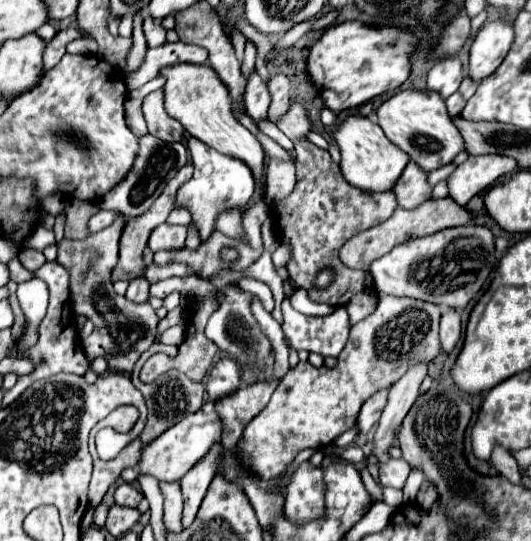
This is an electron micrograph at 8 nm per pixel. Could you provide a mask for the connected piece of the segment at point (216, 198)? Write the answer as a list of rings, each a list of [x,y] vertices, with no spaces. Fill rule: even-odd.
[[[196,138],[188,140],[188,150],[192,156],[194,174],[190,180],[186,180],[186,184],[182,184],[178,188],[174,206],[186,208],[192,214],[190,226],[196,226],[200,242],[206,242],[216,232],[214,224],[216,224],[218,214],[222,214],[226,210],[234,210],[234,208],[238,208],[240,212],[246,210],[246,206],[250,204],[250,198],[254,194],[254,178],[252,178],[252,172],[246,168],[246,164],[242,164],[240,160],[230,160],[228,156],[220,154],[218,150],[210,148],[208,144],[200,142]]]

